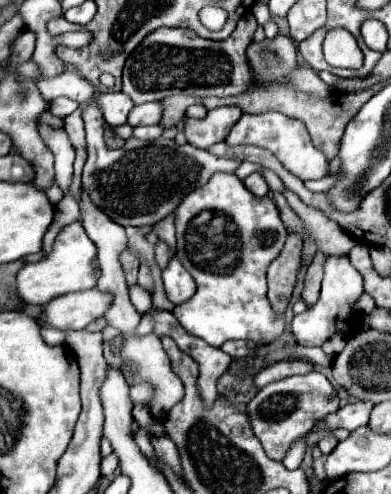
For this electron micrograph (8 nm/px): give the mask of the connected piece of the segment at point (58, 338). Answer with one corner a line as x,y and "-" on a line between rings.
42,327
42,337
48,345
66,345
66,333
52,329
52,327

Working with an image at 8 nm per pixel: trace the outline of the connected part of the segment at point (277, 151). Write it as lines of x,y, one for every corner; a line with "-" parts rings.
262,113
262,115
242,115
238,119
238,123
230,129
230,135
226,139
226,143
230,145
258,145
268,149
292,175
300,177
302,181
306,179
322,179
328,173
328,161
324,165
324,157
322,151
318,151
312,141
310,135
306,131
306,127
300,121
294,121
282,113

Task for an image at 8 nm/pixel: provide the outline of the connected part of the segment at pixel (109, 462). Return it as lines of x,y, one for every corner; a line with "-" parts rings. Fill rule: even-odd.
110,453
108,457
102,459
102,475
104,477
116,473
116,469
118,469
118,455
116,453

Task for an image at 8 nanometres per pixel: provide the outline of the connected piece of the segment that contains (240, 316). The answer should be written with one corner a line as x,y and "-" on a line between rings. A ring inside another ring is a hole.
214,173
206,185
188,193
174,211
174,225
178,237
178,259
196,281
196,293
176,307
180,325
212,347
220,347
228,340
248,340
262,345
278,341
286,327
284,313
272,309
266,297
266,269
278,257
286,241
286,227
272,197
254,197
234,173

